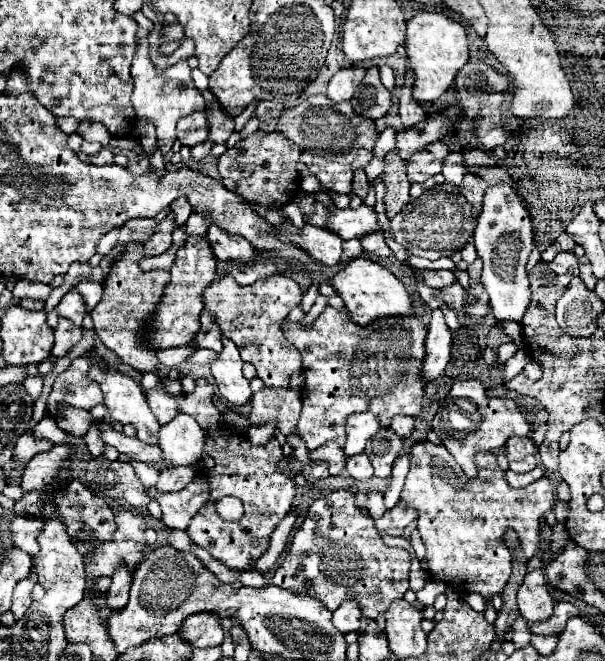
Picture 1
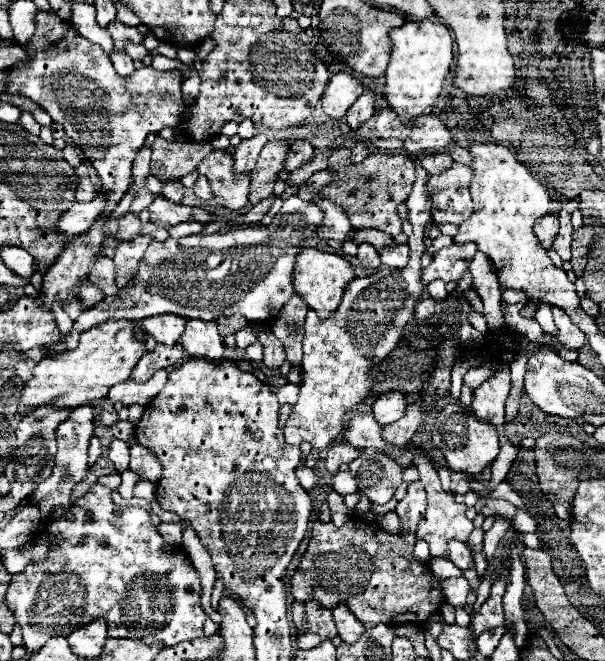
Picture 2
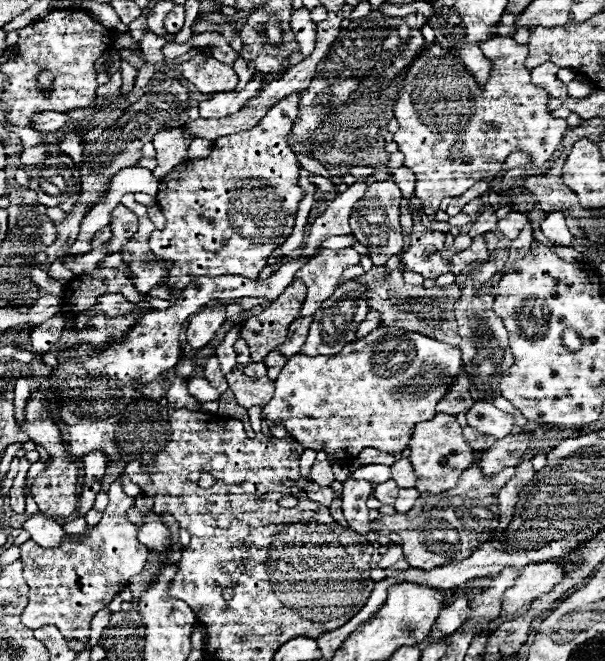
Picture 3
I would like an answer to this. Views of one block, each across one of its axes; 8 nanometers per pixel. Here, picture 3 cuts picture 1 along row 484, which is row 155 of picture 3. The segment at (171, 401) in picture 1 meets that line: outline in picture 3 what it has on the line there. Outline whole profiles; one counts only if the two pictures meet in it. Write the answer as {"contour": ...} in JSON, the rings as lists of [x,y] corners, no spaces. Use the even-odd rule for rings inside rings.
{"contour":[[[298,92],[286,96],[278,106],[274,106],[266,118],[252,130],[236,132],[230,136],[220,136],[214,140],[212,154],[202,160],[186,160],[172,168],[158,186],[156,202],[166,216],[166,228],[150,234],[150,248],[156,258],[174,260],[166,284],[174,290],[184,290],[192,280],[200,276],[244,276],[258,278],[260,270],[266,266],[268,256],[286,242],[292,234],[298,204],[304,198],[304,190],[298,186],[300,164],[288,146],[288,134],[298,118]]]}

